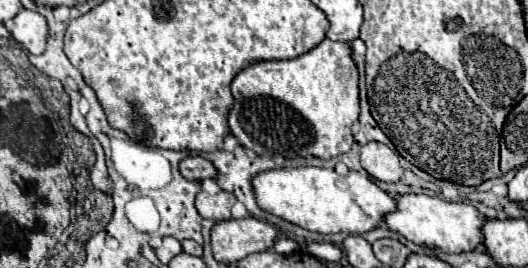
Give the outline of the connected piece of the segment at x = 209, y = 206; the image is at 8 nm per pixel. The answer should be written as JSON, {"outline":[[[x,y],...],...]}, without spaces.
{"outline":[[[201,191],[195,197],[195,209],[203,219],[213,219],[213,221],[225,221],[231,217],[231,205],[235,203],[233,195],[227,191],[219,191],[215,195],[209,195]]]}

